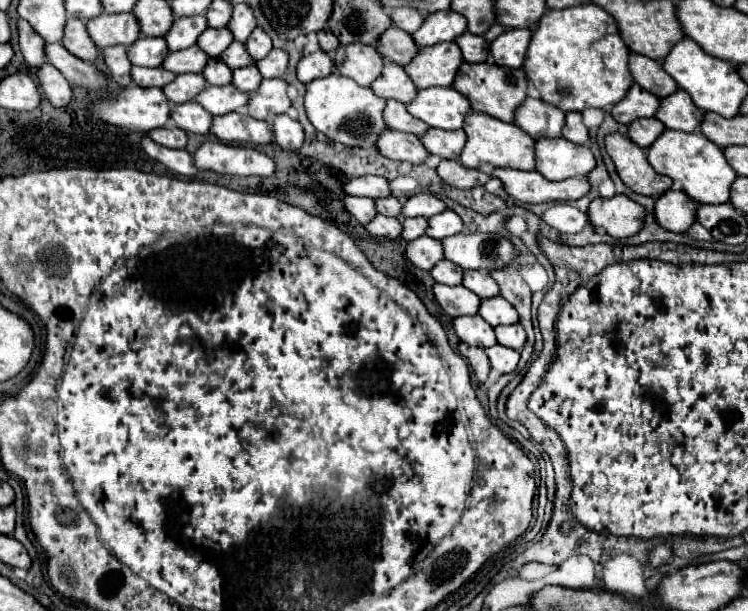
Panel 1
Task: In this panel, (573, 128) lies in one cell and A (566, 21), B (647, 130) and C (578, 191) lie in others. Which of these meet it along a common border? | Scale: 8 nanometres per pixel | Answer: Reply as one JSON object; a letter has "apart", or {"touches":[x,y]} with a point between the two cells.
{"A":{"touches":[573,110]},"B":"apart","C":"apart"}

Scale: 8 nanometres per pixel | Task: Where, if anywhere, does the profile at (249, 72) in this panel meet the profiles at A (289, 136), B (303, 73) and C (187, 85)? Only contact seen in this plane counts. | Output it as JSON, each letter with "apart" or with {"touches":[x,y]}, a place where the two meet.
{"A":"apart","B":"apart","C":"apart"}

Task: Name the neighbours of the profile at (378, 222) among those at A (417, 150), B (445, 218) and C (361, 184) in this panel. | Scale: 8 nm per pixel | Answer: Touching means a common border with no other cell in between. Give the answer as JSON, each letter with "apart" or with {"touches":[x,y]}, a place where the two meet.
{"A":"apart","B":"apart","C":"apart"}

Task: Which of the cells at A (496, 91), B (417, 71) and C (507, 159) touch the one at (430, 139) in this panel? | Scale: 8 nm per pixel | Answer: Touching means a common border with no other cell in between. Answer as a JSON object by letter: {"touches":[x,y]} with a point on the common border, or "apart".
{"A":"apart","B":"apart","C":{"touches":[464,144]}}

